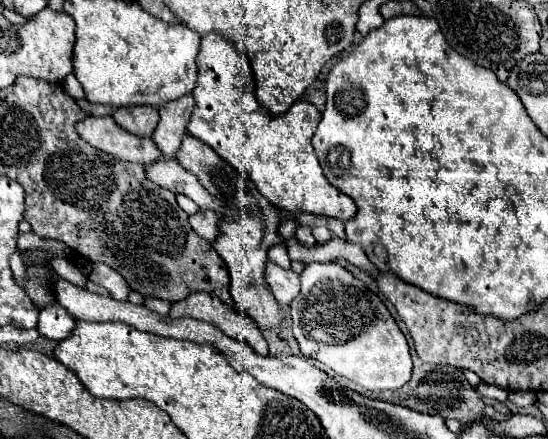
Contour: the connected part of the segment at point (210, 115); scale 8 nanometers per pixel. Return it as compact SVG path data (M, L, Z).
M216 32L202 38L202 50L196 66L196 110L188 124L190 134L206 142L236 170L248 174L258 192L274 206L290 212L332 216L344 222L356 214L354 200L328 184L318 158L314 156L310 138L320 122L320 112L312 104L298 100L280 116L268 114L254 96L254 74L248 58L242 58L234 44Z

